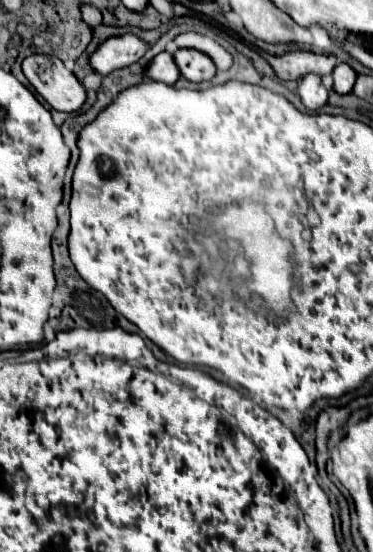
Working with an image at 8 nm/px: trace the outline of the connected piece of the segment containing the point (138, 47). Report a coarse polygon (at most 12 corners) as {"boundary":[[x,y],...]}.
{"boundary":[[135,34],[111,36],[91,54],[107,76],[143,58],[149,44]]}

